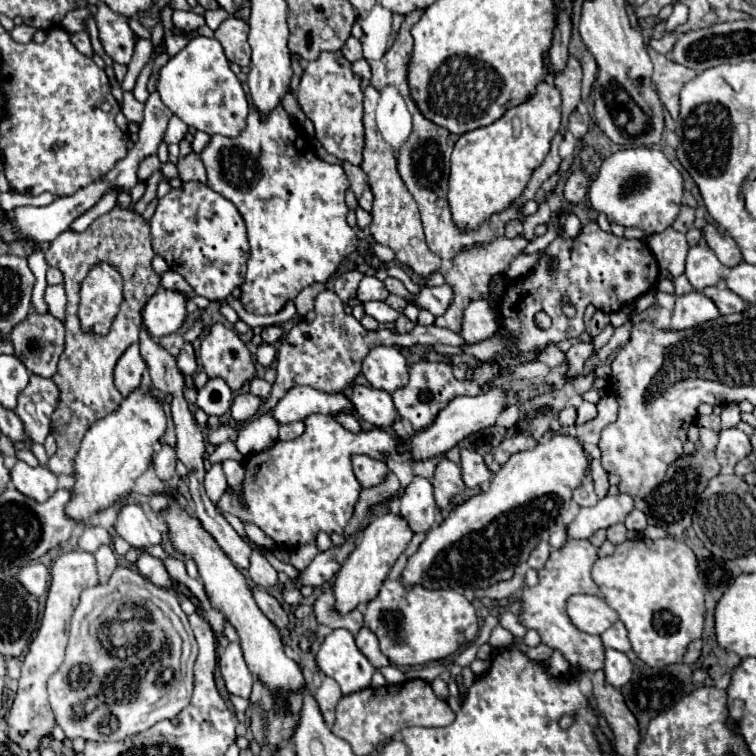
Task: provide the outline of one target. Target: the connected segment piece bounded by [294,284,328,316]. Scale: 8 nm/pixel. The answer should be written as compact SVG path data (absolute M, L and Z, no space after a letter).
M312 284L308 288L304 288L296 298L294 298L294 304L296 304L296 310L298 310L298 316L306 316L312 308L314 308L314 300L320 292L324 292L328 288L328 284Z

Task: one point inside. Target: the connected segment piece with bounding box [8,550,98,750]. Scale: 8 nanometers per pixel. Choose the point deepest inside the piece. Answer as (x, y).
(31, 717)

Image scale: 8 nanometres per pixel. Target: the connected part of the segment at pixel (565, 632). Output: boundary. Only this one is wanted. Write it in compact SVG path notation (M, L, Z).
M570 538L564 548L552 550L546 566L538 572L540 582L534 588L524 586L522 590L524 610L518 616L518 620L526 628L532 628L540 634L542 644L548 644L550 648L560 650L564 658L572 666L580 666L582 672L596 672L604 666L604 644L600 636L586 634L570 622L566 614L566 600L580 592L598 592L594 580L590 578L590 568L598 558L596 554L598 554L598 548L592 548L588 540L576 540L576 538Z

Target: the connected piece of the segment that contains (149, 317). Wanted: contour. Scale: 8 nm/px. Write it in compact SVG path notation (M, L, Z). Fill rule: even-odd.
M158 288L142 310L142 324L152 338L162 338L176 332L186 318L186 296L174 290Z

